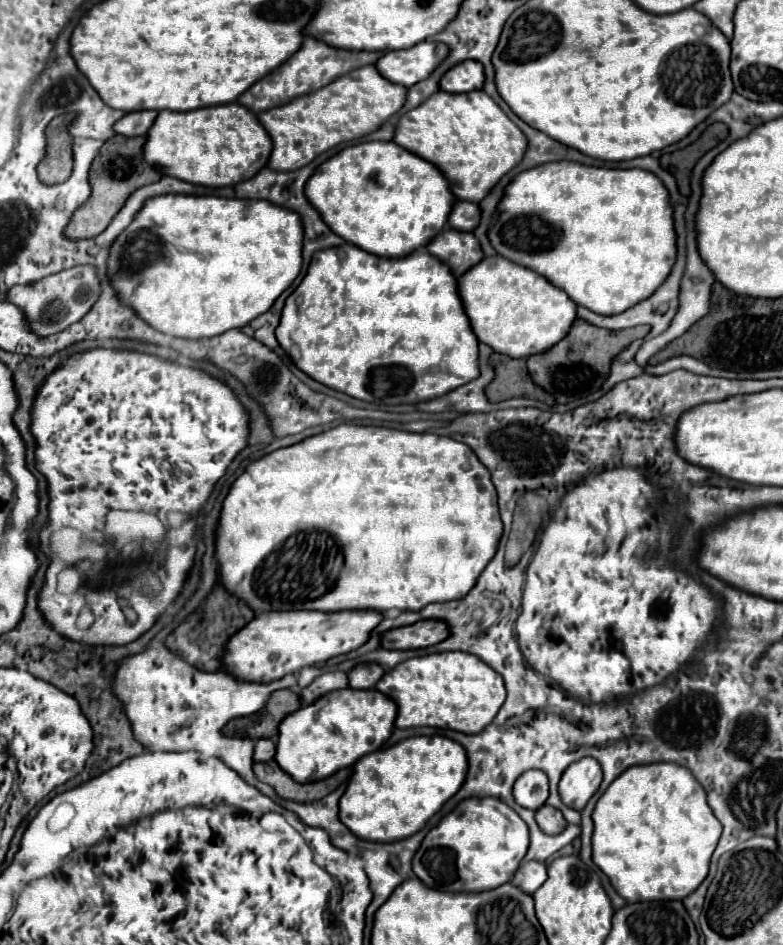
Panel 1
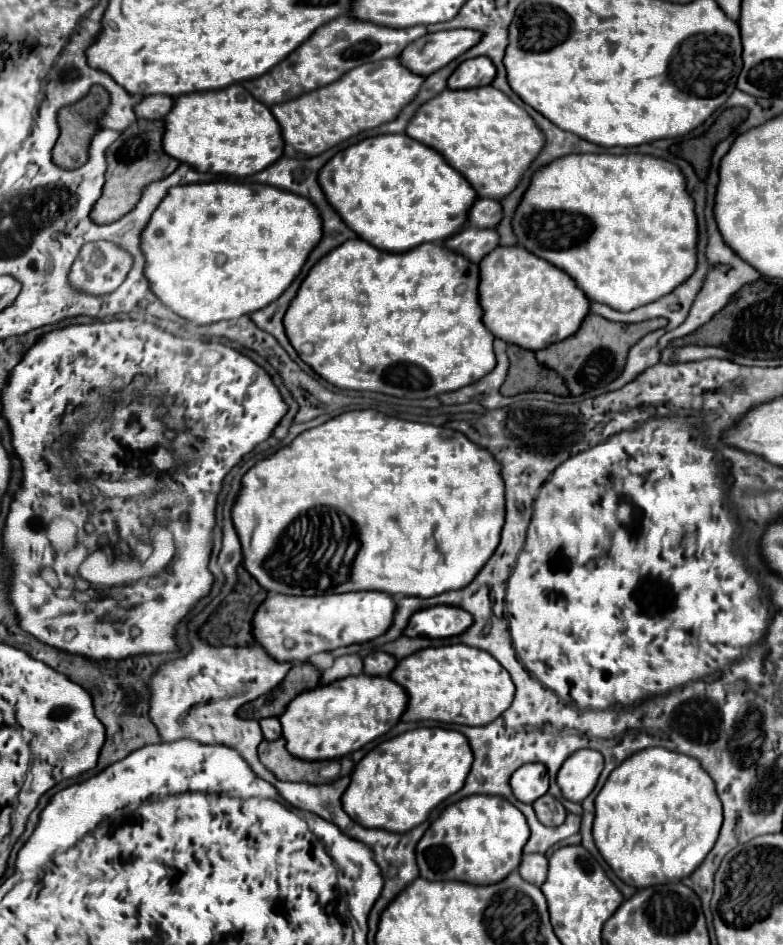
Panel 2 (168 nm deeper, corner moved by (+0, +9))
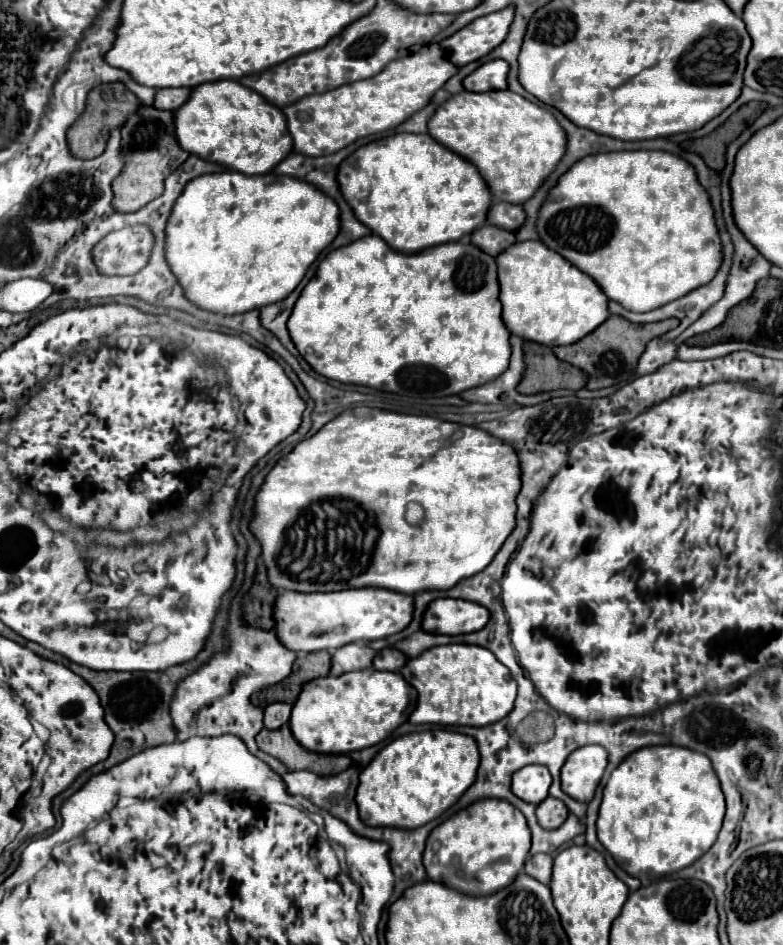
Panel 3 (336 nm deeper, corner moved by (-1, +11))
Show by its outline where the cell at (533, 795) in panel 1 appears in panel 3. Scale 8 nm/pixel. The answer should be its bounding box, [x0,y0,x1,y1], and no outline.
[511,766,551,804]

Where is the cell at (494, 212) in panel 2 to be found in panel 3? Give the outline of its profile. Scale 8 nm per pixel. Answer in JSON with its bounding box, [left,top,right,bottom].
[489,202,525,232]

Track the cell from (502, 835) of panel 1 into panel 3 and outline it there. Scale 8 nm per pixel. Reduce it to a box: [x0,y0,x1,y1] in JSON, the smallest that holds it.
[423,798,531,896]

